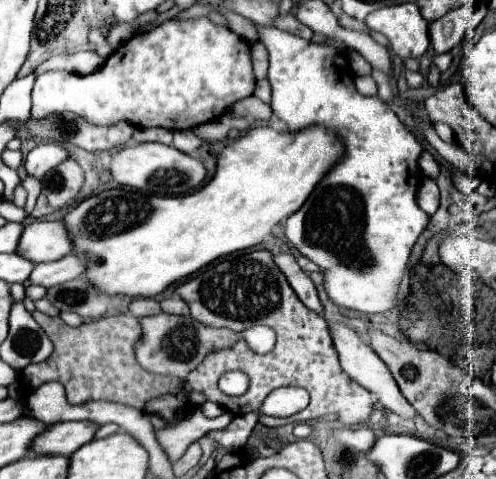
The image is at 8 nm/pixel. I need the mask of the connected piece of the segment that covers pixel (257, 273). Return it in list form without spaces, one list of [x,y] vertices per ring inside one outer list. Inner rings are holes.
[[[252,250],[216,260],[204,266],[188,282],[176,286],[176,294],[180,294],[182,300],[190,306],[192,318],[204,326],[224,326],[232,328],[234,332],[242,332],[250,326],[264,324],[276,332],[276,346],[270,354],[264,356],[252,352],[244,340],[238,340],[230,348],[210,352],[204,362],[188,374],[190,390],[206,394],[208,400],[220,404],[230,414],[258,412],[268,392],[280,386],[300,386],[310,392],[310,404],[290,418],[272,418],[262,414],[259,422],[267,427],[306,422],[326,414],[338,414],[338,420],[344,426],[354,426],[368,420],[374,404],[370,392],[356,382],[348,382],[348,374],[344,374],[340,368],[326,320],[320,314],[308,310],[298,300],[286,276],[276,266],[272,252]],[[232,368],[248,374],[250,378],[250,388],[242,396],[226,396],[218,390],[218,378]]]

